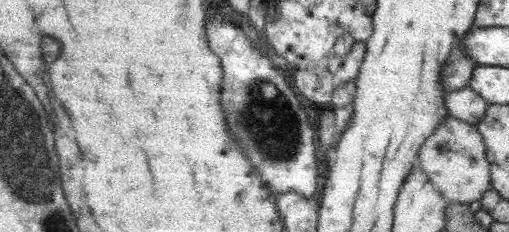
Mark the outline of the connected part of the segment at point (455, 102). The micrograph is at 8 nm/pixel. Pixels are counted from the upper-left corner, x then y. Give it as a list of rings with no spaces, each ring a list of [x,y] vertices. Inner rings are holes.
[[[470,86],[448,93],[445,96],[445,103],[450,117],[458,118],[474,126],[480,122],[479,120],[490,106],[490,102],[482,98]]]

